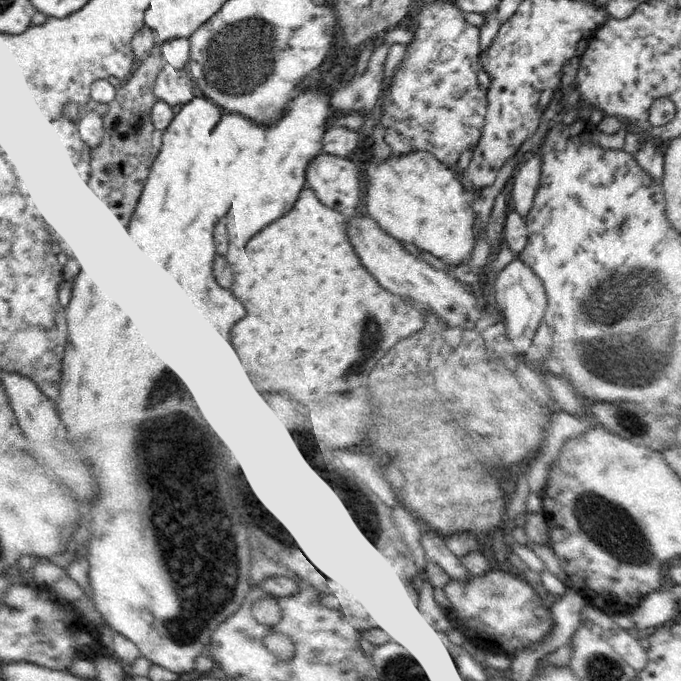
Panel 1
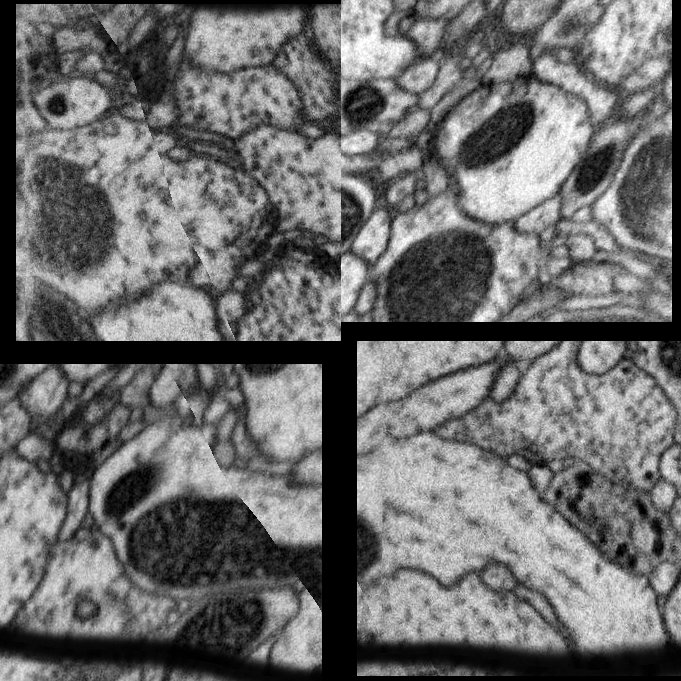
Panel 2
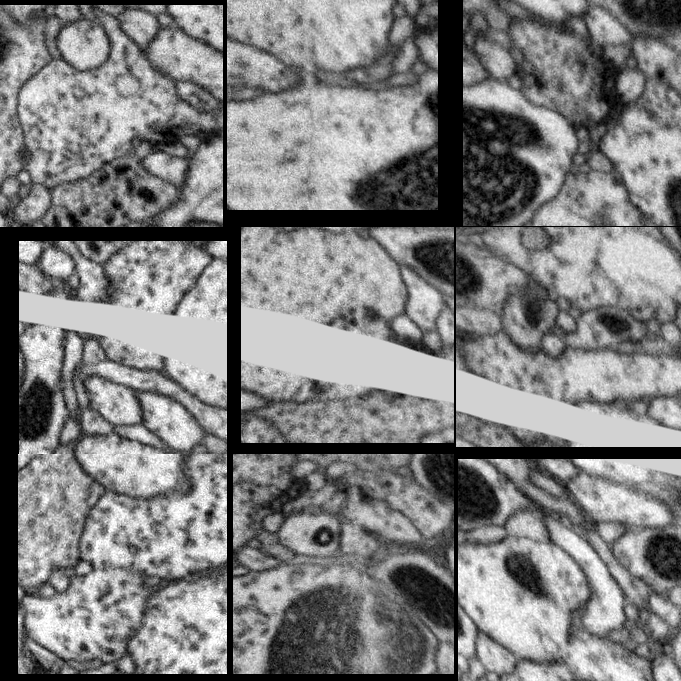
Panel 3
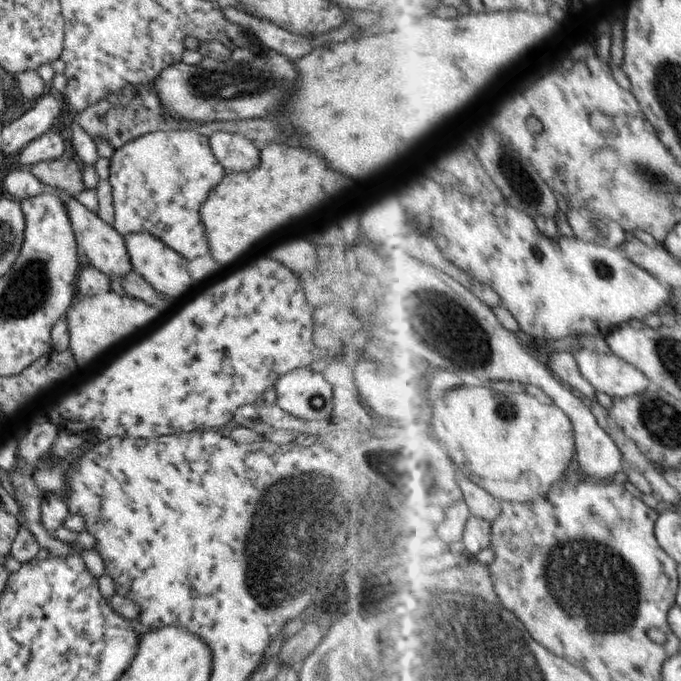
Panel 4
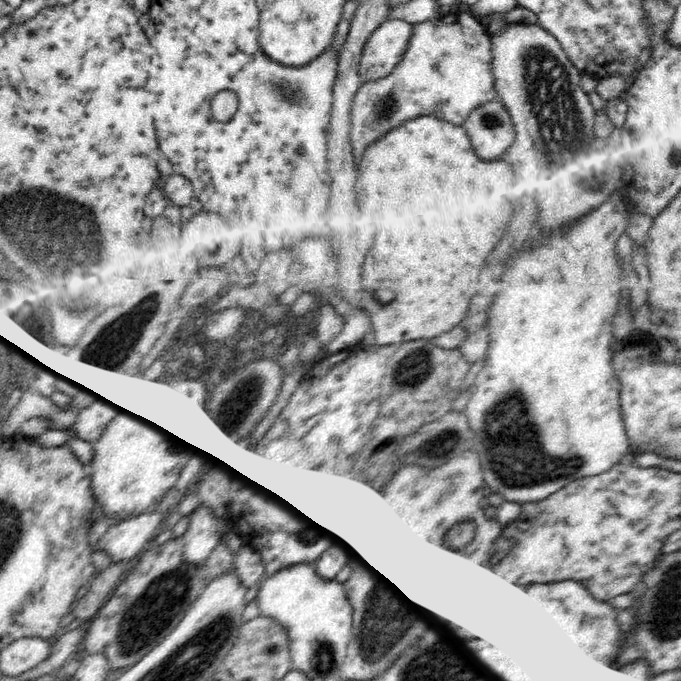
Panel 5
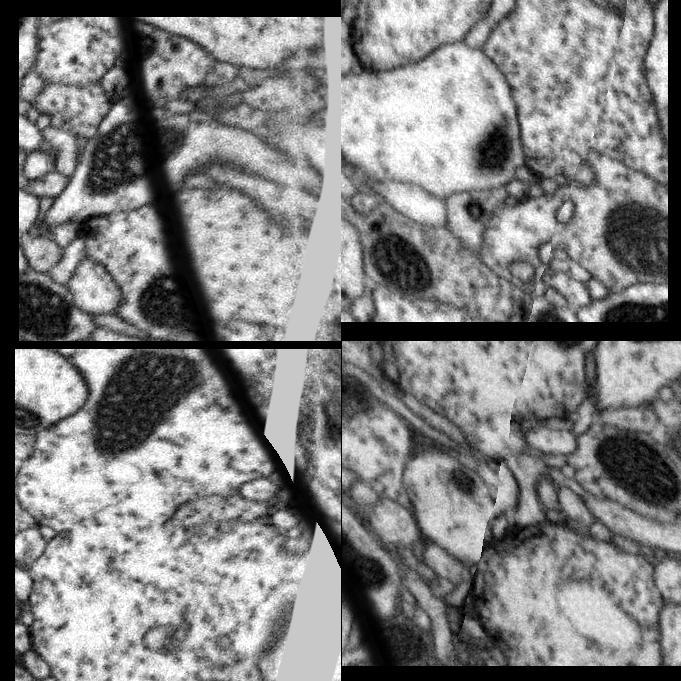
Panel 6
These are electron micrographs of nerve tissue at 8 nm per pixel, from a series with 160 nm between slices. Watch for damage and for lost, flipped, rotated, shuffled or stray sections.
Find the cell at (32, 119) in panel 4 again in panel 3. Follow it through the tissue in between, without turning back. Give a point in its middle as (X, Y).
(33, 208)

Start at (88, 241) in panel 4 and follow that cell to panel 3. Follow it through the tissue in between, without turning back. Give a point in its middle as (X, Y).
(117, 405)

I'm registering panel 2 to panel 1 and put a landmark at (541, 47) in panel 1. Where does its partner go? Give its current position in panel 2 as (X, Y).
(334, 207)

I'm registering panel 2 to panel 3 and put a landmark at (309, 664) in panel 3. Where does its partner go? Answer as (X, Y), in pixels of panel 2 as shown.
(86, 234)

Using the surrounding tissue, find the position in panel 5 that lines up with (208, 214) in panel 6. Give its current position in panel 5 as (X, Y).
(509, 209)

